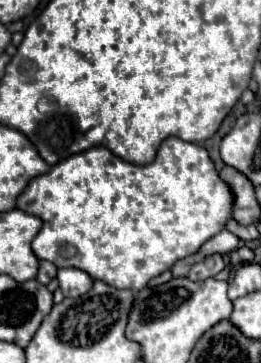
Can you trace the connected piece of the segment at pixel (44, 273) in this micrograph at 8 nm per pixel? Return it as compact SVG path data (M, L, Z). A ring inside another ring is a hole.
M42 260L40 262L40 270L38 270L38 280L42 282L42 284L48 284L52 278L56 278L56 266L52 264L52 262L48 262L48 260Z

